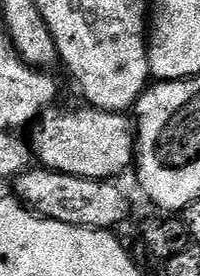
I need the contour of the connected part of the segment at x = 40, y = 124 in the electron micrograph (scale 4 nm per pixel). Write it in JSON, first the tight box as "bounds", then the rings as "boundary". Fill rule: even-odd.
{"bounds":[29,108,137,180],"boundary":[[[59,108],[44,110],[37,121],[30,127],[29,145],[32,155],[39,158],[44,167],[56,170],[69,176],[81,176],[82,178],[102,178],[104,180],[118,179],[118,174],[123,174],[127,169],[132,169],[135,160],[135,140],[137,126],[132,115],[127,112],[109,112],[108,110],[96,110],[94,108],[82,108],[83,110],[67,110],[62,114]]]}

